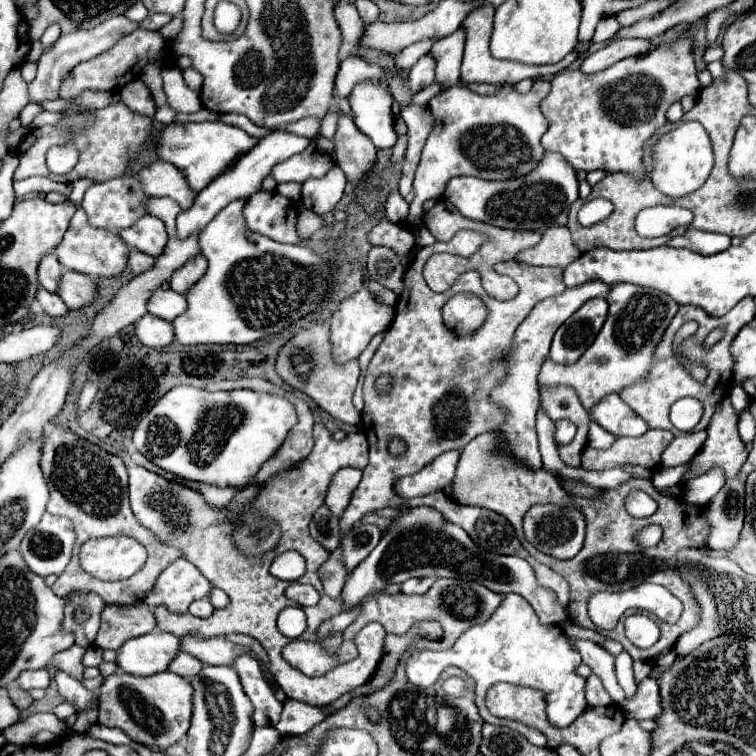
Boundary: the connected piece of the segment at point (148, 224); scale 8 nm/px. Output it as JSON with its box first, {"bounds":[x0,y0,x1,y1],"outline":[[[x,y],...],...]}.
{"bounds":[119,215,167,257],"outline":[[[153,215],[139,219],[139,223],[135,223],[131,229],[123,229],[123,233],[119,235],[123,237],[123,241],[127,241],[131,249],[135,247],[141,253],[147,253],[151,257],[159,257],[167,243],[165,225]]]}

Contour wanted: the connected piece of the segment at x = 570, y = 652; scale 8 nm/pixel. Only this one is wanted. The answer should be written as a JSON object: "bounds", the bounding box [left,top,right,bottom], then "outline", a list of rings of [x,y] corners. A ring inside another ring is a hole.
{"bounds":[407,593,587,747],"outline":[[[507,593],[503,603],[499,605],[499,609],[491,615],[491,619],[485,621],[483,625],[475,625],[475,627],[467,629],[451,649],[447,649],[447,651],[421,649],[421,651],[413,653],[407,661],[407,677],[413,685],[425,689],[425,687],[431,687],[437,681],[438,674],[442,672],[442,666],[457,665],[469,677],[473,677],[475,687],[477,687],[477,691],[475,691],[477,699],[475,701],[477,701],[481,717],[487,723],[507,725],[507,727],[523,733],[523,737],[527,737],[533,745],[545,747],[547,739],[541,731],[535,731],[535,729],[531,729],[531,727],[527,727],[525,723],[519,723],[519,721],[503,721],[499,717],[493,717],[487,711],[483,697],[485,697],[487,689],[493,683],[499,683],[499,681],[541,689],[547,695],[547,703],[549,703],[547,717],[549,717],[549,721],[555,727],[567,727],[587,707],[585,679],[575,673],[579,663],[581,663],[579,653],[575,653],[575,649],[569,645],[563,629],[557,623],[555,625],[539,623],[537,613],[533,611],[533,607],[521,595]]]}

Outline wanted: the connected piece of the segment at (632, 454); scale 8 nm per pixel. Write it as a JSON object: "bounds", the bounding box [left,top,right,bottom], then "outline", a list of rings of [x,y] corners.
{"bounds":[581,429,673,471],"outline":[[[649,429],[637,441],[629,437],[617,437],[609,449],[585,447],[581,455],[581,467],[603,471],[603,469],[633,464],[653,471],[659,467],[661,453],[671,441],[673,441],[673,433],[659,429]]]}

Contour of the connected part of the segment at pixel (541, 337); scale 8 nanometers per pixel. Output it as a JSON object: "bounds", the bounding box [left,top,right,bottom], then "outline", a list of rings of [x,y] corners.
{"bounds":[491,281,609,467],"outline":[[[587,281],[583,285],[577,285],[573,289],[565,289],[565,293],[557,297],[543,299],[541,303],[535,305],[535,309],[529,313],[529,317],[519,325],[517,335],[515,335],[515,349],[511,349],[507,357],[507,379],[491,393],[493,401],[509,409],[505,425],[499,429],[503,437],[507,437],[507,445],[511,445],[511,453],[515,457],[523,457],[527,465],[531,467],[541,467],[541,453],[537,447],[537,433],[535,433],[535,415],[539,409],[539,385],[537,385],[537,375],[543,365],[543,361],[549,357],[549,347],[555,331],[559,325],[571,317],[585,301],[595,299],[595,297],[605,297],[609,293],[609,285],[603,281]]]}

